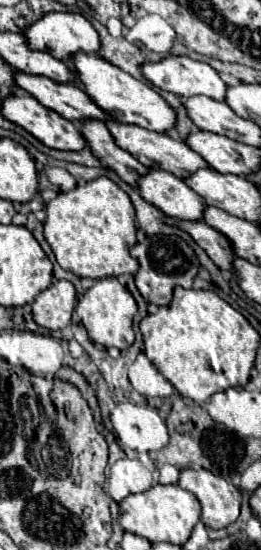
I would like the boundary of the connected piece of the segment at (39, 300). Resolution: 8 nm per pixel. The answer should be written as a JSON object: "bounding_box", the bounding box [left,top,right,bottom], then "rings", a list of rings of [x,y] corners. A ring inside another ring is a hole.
{"bounding_box":[32,281,76,331],"rings":[[[54,281],[32,303],[32,317],[40,327],[50,331],[62,331],[70,325],[70,317],[76,303],[76,291],[70,281]]]}

